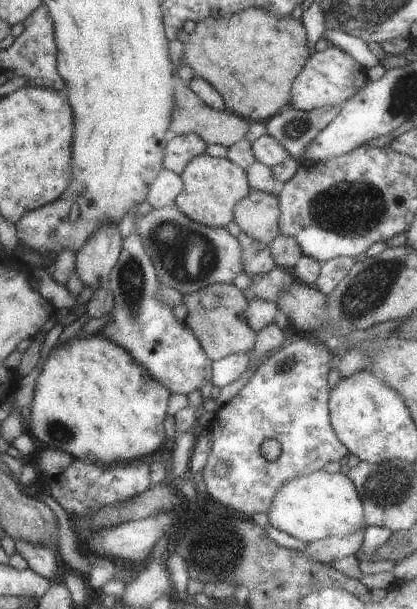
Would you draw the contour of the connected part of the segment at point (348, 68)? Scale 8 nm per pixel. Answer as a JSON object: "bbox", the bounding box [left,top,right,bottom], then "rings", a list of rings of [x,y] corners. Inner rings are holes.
{"bbox":[288,45,367,111],"rings":[[[329,45],[321,52],[314,52],[305,60],[302,70],[294,77],[288,106],[299,111],[343,103],[367,81],[365,68],[339,48]]]}

